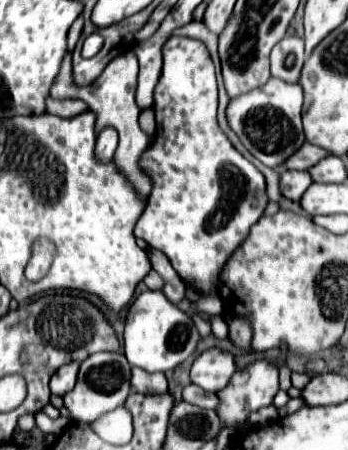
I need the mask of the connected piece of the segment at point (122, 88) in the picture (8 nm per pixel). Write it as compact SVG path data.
M129 50L123 55L117 55L107 67L105 71L101 73L101 77L93 83L93 85L87 85L87 87L77 87L73 83L72 78L72 60L71 53L68 52L61 63L61 71L57 75L57 79L53 81L51 85L51 95L53 97L75 97L75 99L81 99L89 105L89 109L97 115L97 123L99 123L99 131L105 129L105 127L113 127L117 129L119 133L119 145L117 145L117 151L113 155L113 161L115 161L115 167L125 175L125 179L131 181L133 189L143 195L143 199L149 197L149 191L151 191L151 181L147 177L145 171L139 169L137 161L141 157L141 153L149 147L151 143L151 137L149 137L139 126L139 115L141 109L137 107L135 103L135 89L137 89L137 78L139 73L139 63L135 54Z

